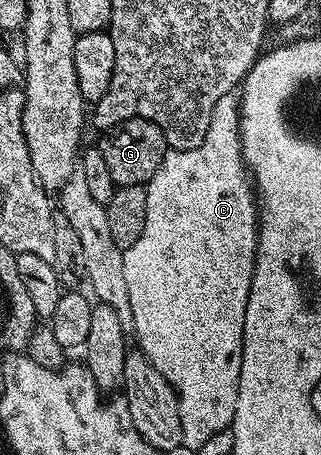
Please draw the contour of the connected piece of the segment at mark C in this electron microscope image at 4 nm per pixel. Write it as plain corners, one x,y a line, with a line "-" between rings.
237,92
223,95
216,107
212,107
212,119
208,123
208,135
204,135
204,143
200,147
192,147
192,151
180,151
170,149
165,159
160,163
156,175
144,186
146,192
146,217
141,218
143,230
140,231
140,239
133,241
123,252
125,285
128,286
128,303
132,307
132,319
134,320
133,334
138,337
141,346
141,354
149,361
153,370
163,373
167,381
174,377
174,361
182,361
182,371
194,371
196,361
210,361
212,367
218,367
222,363
242,361
242,340
244,339
244,319
248,307
248,295
252,287
252,275
254,274
254,260
258,254
258,219
259,206
256,204
256,190
252,184
251,174
246,167
246,161
242,157
242,140
240,139
240,97

